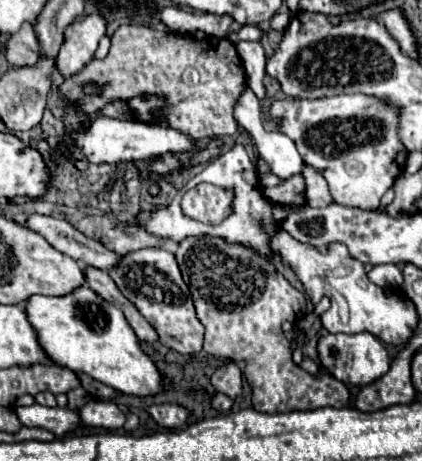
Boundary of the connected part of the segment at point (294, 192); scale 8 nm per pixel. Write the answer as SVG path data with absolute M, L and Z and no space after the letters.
M292 175L288 179L284 179L276 187L262 187L262 195L272 205L280 203L280 207L296 207L296 205L304 205L306 203L304 189L306 189L304 177L302 175Z

